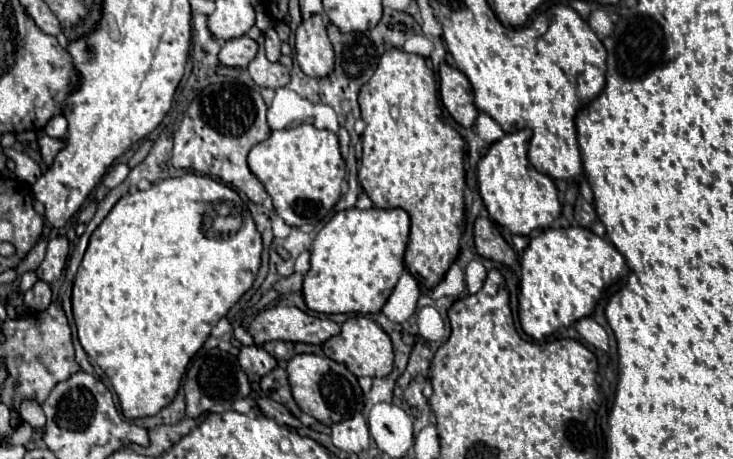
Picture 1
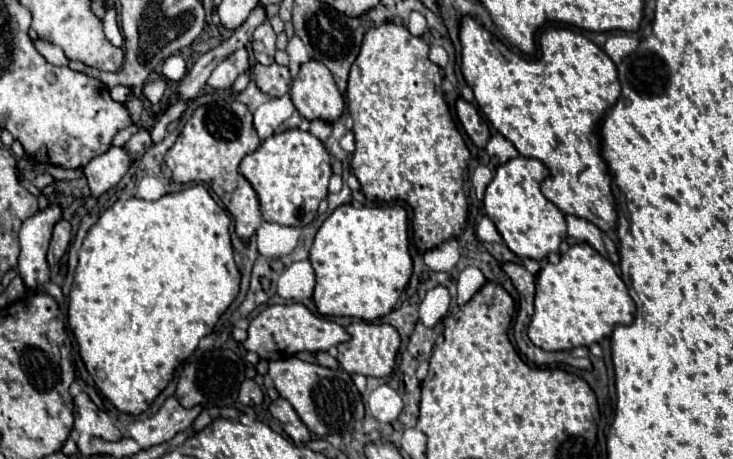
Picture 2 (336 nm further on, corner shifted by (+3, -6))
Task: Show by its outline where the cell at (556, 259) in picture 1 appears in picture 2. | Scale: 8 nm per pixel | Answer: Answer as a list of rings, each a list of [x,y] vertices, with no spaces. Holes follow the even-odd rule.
[[[575,244],[557,264],[545,262],[535,278],[535,312],[529,322],[529,338],[547,352],[591,346],[613,332],[615,324],[631,324],[635,302],[615,266],[589,244]]]

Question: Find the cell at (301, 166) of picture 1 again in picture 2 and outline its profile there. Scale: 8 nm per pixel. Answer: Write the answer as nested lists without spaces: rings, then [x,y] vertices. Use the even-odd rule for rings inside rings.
[[[293,128],[263,140],[255,152],[243,158],[243,162],[239,164],[239,172],[257,192],[261,214],[267,222],[303,228],[317,216],[319,202],[327,198],[331,156],[319,138]]]

